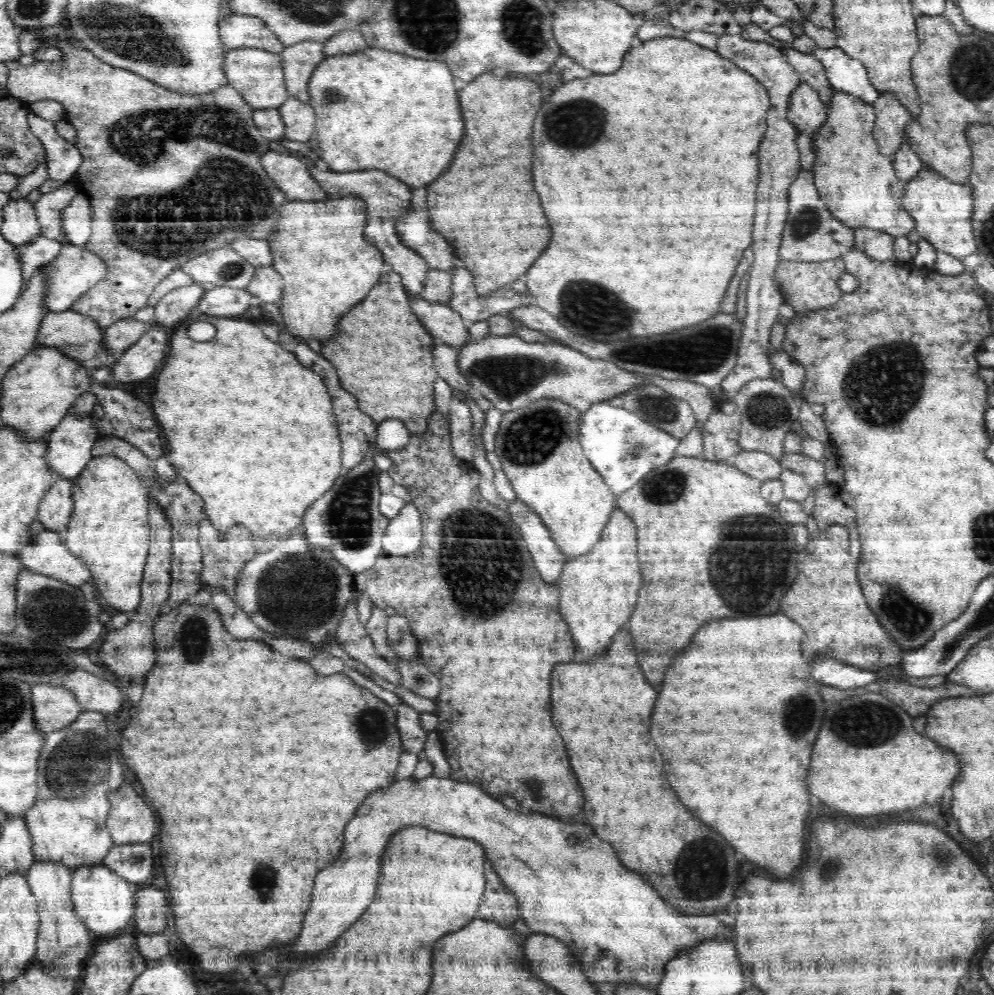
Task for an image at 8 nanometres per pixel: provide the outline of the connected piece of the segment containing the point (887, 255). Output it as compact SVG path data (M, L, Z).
M858 226L854 229L854 247L858 249L864 249L867 256L871 257L874 262L892 262L895 260L894 254L894 240L895 236L890 236L885 232L879 230L872 230L867 226Z

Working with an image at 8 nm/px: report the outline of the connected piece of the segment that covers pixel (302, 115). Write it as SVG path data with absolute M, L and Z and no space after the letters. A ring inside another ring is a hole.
M288 98L278 108L284 121L285 138L290 141L307 143L315 131L316 117L310 103Z

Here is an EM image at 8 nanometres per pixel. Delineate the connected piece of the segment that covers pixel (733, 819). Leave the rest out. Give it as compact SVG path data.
M772 614L772 616L756 616L756 618L726 618L706 624L696 632L690 646L684 648L682 658L676 660L682 666L668 668L662 690L658 694L654 714L652 714L652 740L658 746L662 758L664 758L664 772L668 776L668 782L672 784L674 792L680 796L682 804L692 812L692 816L700 818L704 824L720 832L738 852L742 852L748 860L756 862L762 868L768 868L776 878L788 878L804 858L804 822L810 812L808 806L808 788L806 788L806 776L808 776L808 764L814 740L822 728L824 720L824 702L820 696L820 684L814 682L808 674L808 664L804 664L800 642L804 640L804 630L784 614Z

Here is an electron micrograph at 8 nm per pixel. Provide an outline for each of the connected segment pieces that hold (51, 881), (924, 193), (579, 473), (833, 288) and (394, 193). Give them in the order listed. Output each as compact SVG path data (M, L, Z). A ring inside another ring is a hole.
M60 863L31 864L26 876L34 897L37 898L40 926L38 931L38 944L35 954L35 963L41 967L44 974L54 975L56 978L76 978L82 973L82 964L93 952L90 938L91 932L78 918L71 899L72 870L61 866Z
M923 166L920 173L912 180L908 180L904 184L904 209L911 215L916 223L916 232L924 240L927 240L937 251L946 252L954 258L963 259L968 254L974 254L978 251L978 247L973 234L972 212L973 212L973 196L972 186L956 181L951 181L944 176L936 173L936 170Z
M544 397L512 411L506 412L501 418L494 442L501 469L510 479L516 499L529 506L550 528L552 538L560 546L560 552L564 556L580 556L581 553L589 552L588 548L596 544L596 536L600 536L604 524L612 514L616 496L602 475L591 465L591 461L584 456L580 443L583 413L566 401L556 400L555 397Z
M838 258L808 263L784 261L778 264L774 280L782 284L784 293L791 296L786 299L788 304L783 307L791 309L791 313L796 314L798 311L809 311L835 302L841 296L842 291L838 282L844 279L845 275L844 263Z
M308 168L311 179L324 190L325 194L332 197L344 197L344 196L358 196L366 202L368 206L368 215L374 216L377 219L397 219L400 216L407 215L413 210L411 206L412 200L412 188L404 184L384 172L378 172L378 170L354 170L353 172L335 172L327 171L322 172L318 168Z

